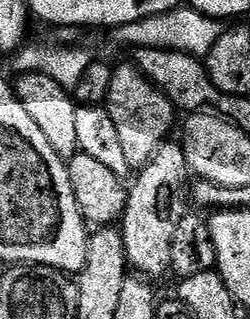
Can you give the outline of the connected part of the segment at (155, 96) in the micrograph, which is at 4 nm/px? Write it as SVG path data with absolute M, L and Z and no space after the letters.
M136 67L117 68L111 78L111 90L107 107L111 114L111 122L115 122L115 131L119 134L119 142L123 145L130 169L140 170L149 163L150 158L159 150L159 146L170 139L169 131L173 128L175 109L166 96L145 79Z

